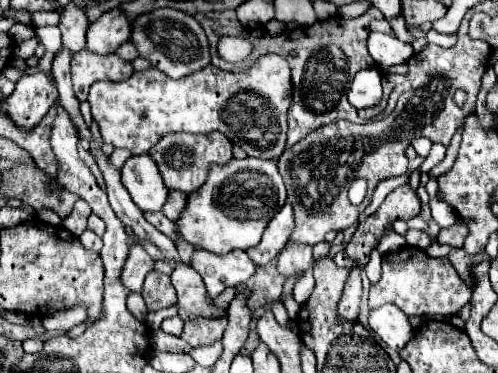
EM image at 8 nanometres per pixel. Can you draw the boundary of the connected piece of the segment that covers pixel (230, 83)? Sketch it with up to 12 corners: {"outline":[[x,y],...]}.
{"outline":[[155,67],[91,85],[103,143],[145,155],[167,133],[219,131],[275,159],[291,69]]}

